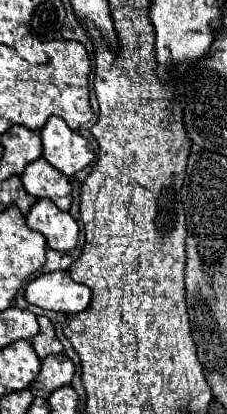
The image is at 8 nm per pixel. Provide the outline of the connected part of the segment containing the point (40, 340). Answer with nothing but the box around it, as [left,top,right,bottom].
[31,317,63,359]

